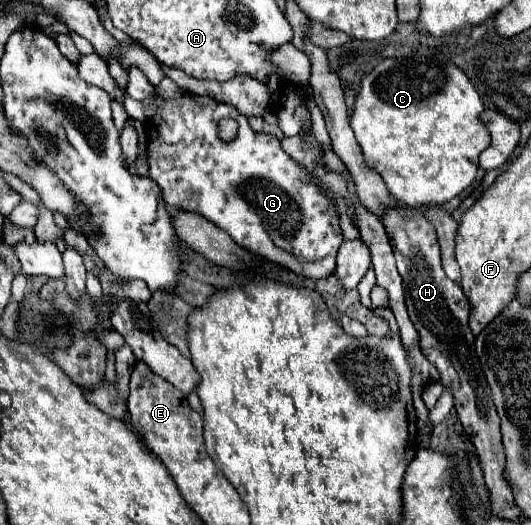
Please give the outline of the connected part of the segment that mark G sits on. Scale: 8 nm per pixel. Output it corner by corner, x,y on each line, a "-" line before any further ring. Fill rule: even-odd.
185,94
177,100
165,100
161,118
157,118
151,126
151,138
147,146
149,178
161,188
167,206
205,216
209,222
225,230
239,246
299,276
319,280
329,278
335,272
335,256
343,242
337,206
313,182
311,174
289,154
285,154
279,138
253,132
247,124
247,118
233,106
195,94
-
225,116
239,122
239,134
233,142
223,142
217,134
217,124

